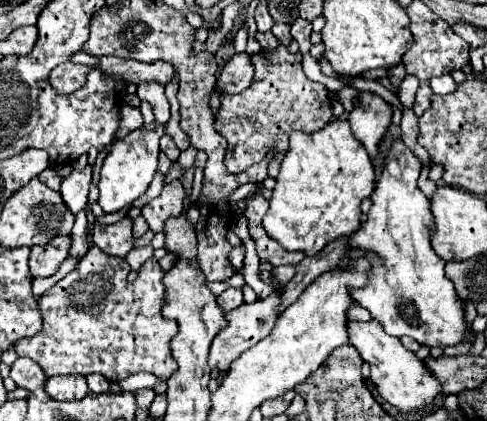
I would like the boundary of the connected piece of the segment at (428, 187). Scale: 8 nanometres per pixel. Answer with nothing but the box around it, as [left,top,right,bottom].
[418,162,436,197]

